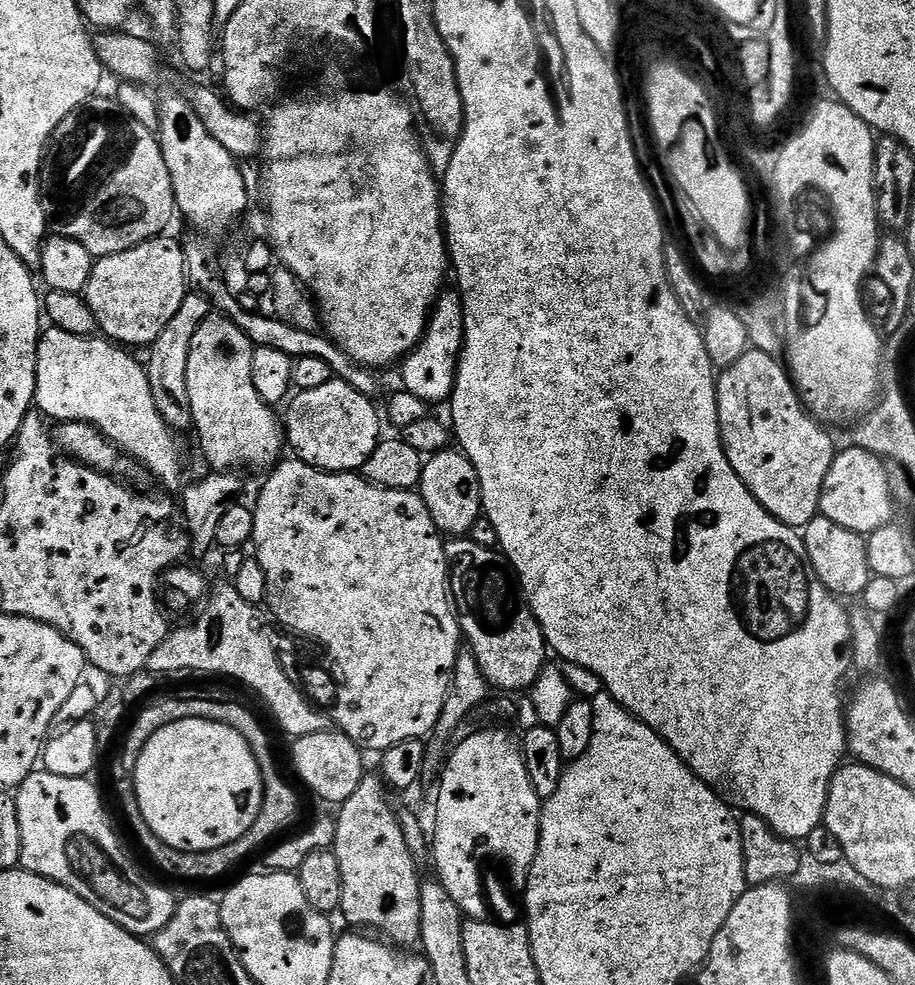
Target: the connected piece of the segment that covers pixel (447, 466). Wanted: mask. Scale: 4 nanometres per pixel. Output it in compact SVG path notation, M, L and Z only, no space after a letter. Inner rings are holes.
M450 451L433 452L425 459L418 491L426 502L426 510L430 510L430 518L434 518L436 529L448 538L464 538L471 533L474 522L482 516L480 479L478 470L474 470L463 452Z

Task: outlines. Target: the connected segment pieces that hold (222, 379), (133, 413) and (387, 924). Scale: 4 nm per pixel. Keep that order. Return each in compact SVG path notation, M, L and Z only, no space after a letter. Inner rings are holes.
M219 314L209 315L198 326L190 342L190 356L186 362L186 390L190 394L192 411L191 427L196 428L200 439L200 452L208 459L212 470L245 470L244 468L264 468L268 470L281 459L280 447L285 447L286 436L282 431L282 420L275 416L273 409L254 390L250 378L250 362L254 345L227 317Z
M49 327L47 331L40 337L40 345L36 348L36 399L35 407L49 421L52 422L82 422L83 424L92 424L100 433L113 444L115 448L119 448L125 457L133 456L146 471L152 476L157 476L166 487L172 488L180 480L180 444L176 441L177 433L164 421L162 416L158 414L158 408L154 406L154 396L150 394L150 382L148 381L148 373L146 368L135 361L133 353L125 350L121 345L107 339L101 338L99 335L79 336L78 334L70 334L61 328Z
M365 778L358 786L358 790L350 794L346 803L339 805L340 816L335 817L334 851L338 858L338 866L342 866L342 902L339 911L344 912L345 918L352 924L369 924L373 928L371 929L373 933L379 934L393 945L416 946L420 943L420 923L422 922L422 902L420 901L422 876L416 873L418 862L412 857L402 838L402 826L397 813L394 808L392 812L391 806L384 801L385 785L379 779L376 780Z

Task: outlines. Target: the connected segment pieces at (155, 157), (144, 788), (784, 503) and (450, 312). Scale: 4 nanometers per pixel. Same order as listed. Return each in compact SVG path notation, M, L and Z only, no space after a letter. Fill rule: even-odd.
M144 125L136 128L136 136L136 152L132 152L128 168L124 168L116 180L101 184L87 209L77 216L69 215L68 221L58 228L59 235L86 246L93 258L122 254L122 250L165 235L172 215L177 215L174 186L159 139Z
M186 718L159 728L140 751L134 773L136 801L144 826L163 844L183 852L218 850L218 846L242 838L242 834L254 826L264 801L260 764L248 742L249 737L238 734L238 730L202 718Z
M747 350L733 365L719 373L716 397L720 441L724 443L724 453L730 466L734 466L734 474L742 478L750 494L754 494L754 498L775 520L781 520L790 528L803 530L820 511L820 491L832 465L834 447L831 438L824 433L827 431L808 415L801 404L800 394L785 365L770 354Z
M441 291L437 296L428 318L428 329L399 365L403 391L414 394L414 398L422 398L432 406L451 397L456 385L456 367L460 364L460 352L464 348L464 307L459 291L448 291Z

